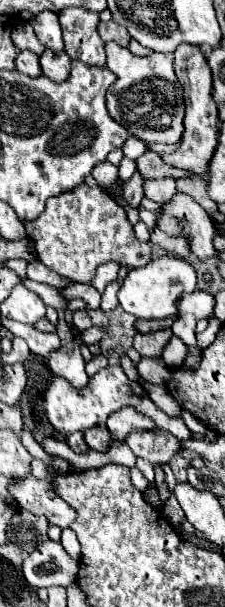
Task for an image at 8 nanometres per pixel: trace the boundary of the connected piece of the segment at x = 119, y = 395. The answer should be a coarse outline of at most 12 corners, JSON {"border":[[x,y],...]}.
{"border":[[121,366],[103,368],[85,388],[61,376],[43,394],[61,434],[103,424],[125,406],[159,430],[191,438],[181,418],[159,412]]}

